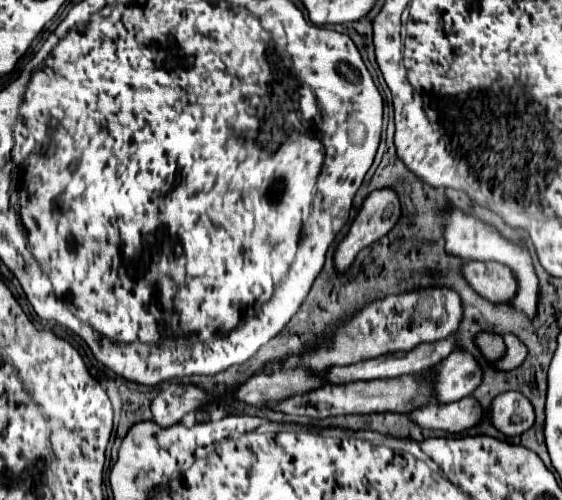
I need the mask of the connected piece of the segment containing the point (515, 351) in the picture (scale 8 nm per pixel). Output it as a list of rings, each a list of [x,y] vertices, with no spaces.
[[[507,335],[505,343],[507,343],[507,353],[501,361],[495,361],[495,367],[497,369],[515,369],[525,361],[527,347],[521,343],[521,339],[517,335]]]

